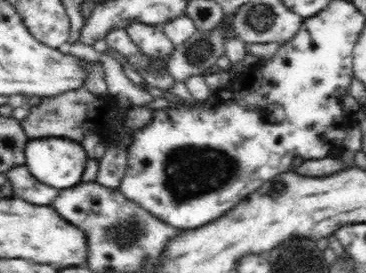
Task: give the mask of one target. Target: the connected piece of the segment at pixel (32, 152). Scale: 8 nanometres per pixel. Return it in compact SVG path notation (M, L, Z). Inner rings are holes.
M37 138L25 144L25 166L43 184L59 191L81 183L89 158L83 145L69 139Z

